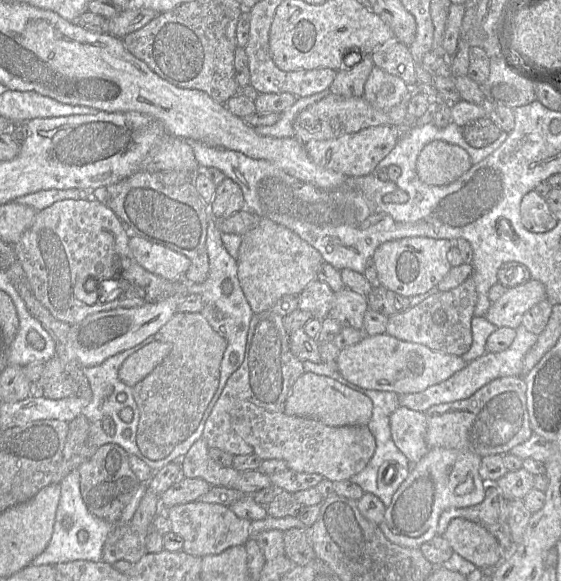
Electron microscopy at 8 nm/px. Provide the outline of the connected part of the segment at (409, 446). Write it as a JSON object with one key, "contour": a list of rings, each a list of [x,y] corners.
{"contour":[[[399,406],[390,415],[390,428],[395,445],[411,466],[429,451],[425,440],[427,420],[424,412]]]}

